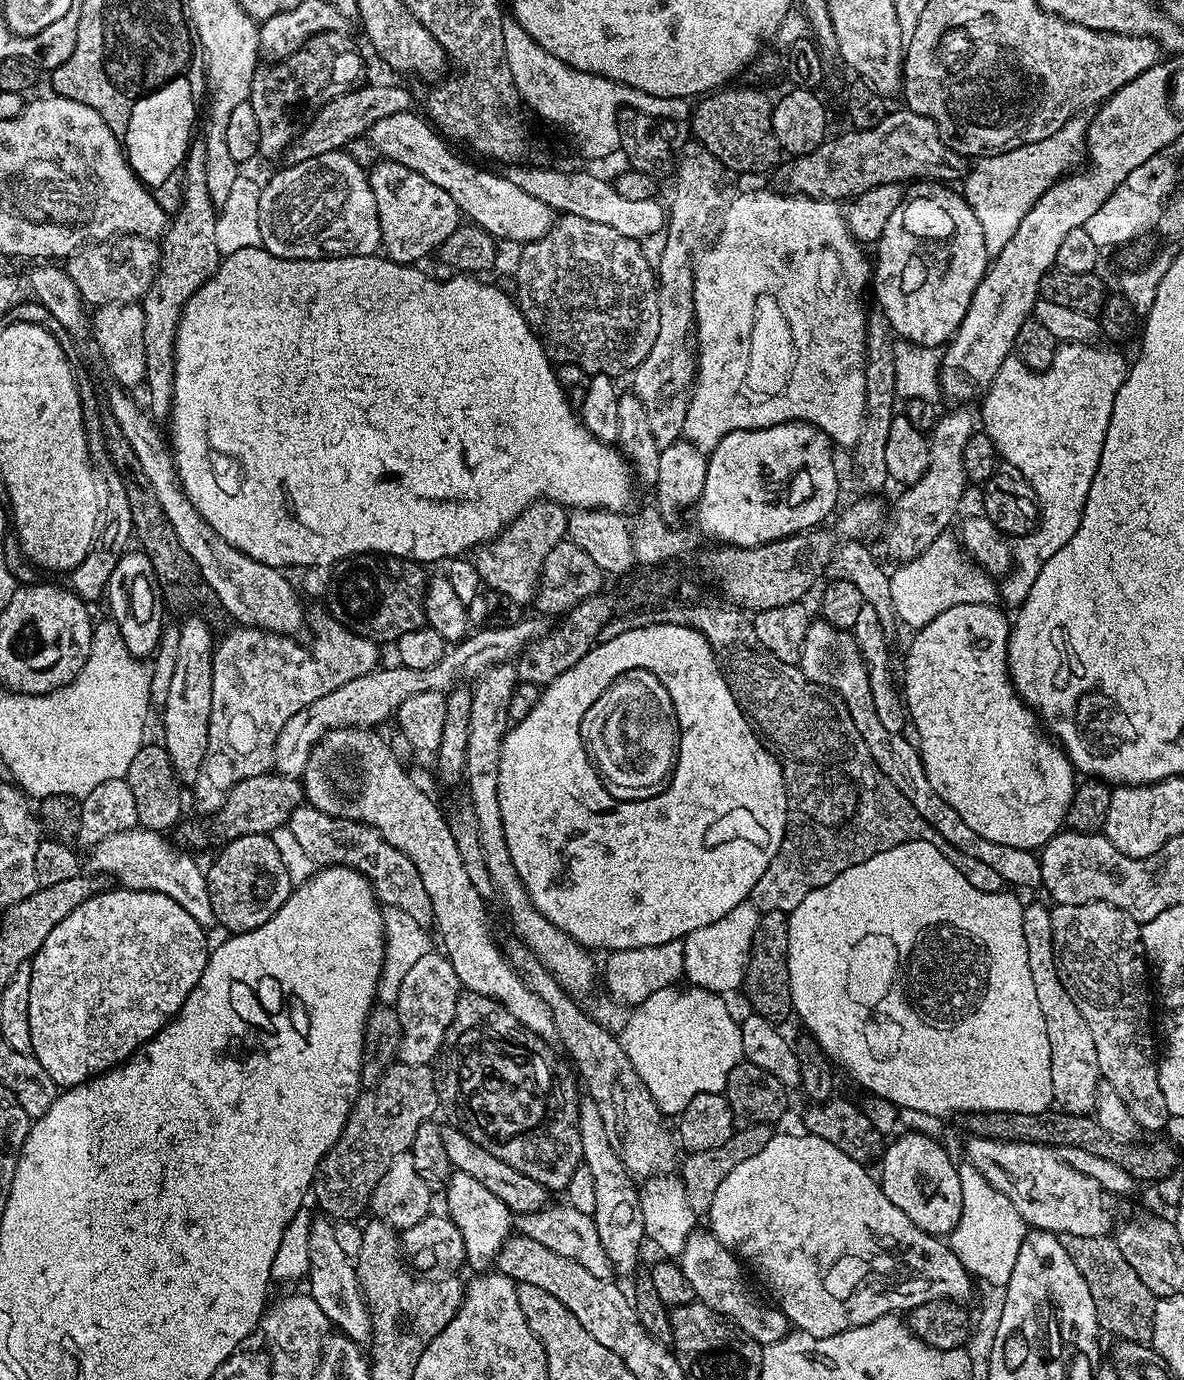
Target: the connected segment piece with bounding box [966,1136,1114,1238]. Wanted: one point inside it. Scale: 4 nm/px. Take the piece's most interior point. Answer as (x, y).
(1052, 1196)

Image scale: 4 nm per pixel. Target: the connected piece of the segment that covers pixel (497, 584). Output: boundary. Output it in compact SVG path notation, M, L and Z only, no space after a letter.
M535 500L523 516L512 520L495 538L475 549L474 563L485 589L506 594L521 606L533 603L536 587L540 585L542 566L554 546L568 535L569 509L554 500Z

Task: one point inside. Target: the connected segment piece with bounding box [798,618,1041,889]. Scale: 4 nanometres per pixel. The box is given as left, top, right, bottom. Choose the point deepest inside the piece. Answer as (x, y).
(830, 658)

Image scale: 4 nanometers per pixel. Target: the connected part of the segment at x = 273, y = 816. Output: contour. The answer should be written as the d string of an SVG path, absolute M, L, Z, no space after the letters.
M255 776L238 782L232 788L220 811L215 813L214 820L220 823L221 830L228 838L246 834L271 834L276 827L287 825L290 814L301 808L305 800L303 783L295 776Z

